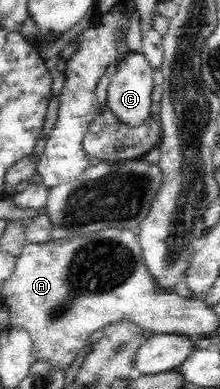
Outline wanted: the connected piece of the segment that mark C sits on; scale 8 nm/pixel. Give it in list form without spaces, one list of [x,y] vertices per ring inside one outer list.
[[[127,51],[117,63],[116,73],[110,76],[107,85],[106,106],[109,108],[119,123],[129,127],[144,125],[151,117],[151,104],[154,103],[151,93],[154,89],[151,65],[145,56],[136,52]]]

